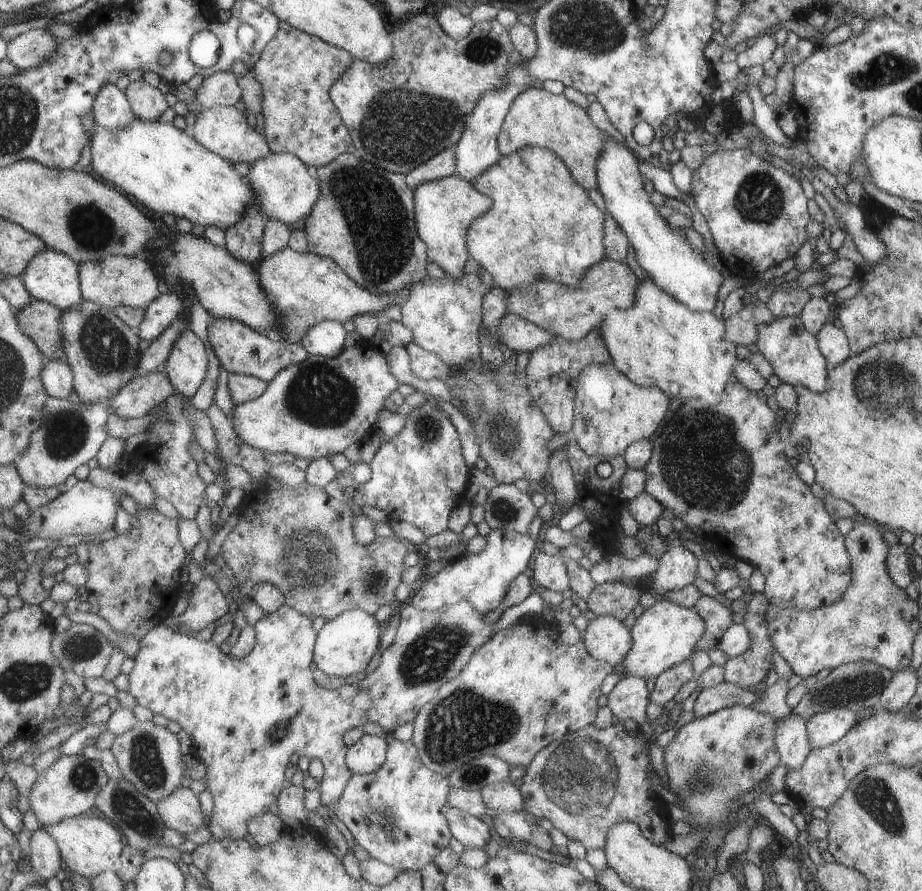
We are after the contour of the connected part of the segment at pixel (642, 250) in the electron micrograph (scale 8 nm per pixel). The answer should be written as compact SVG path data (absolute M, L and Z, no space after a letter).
M612 138L603 141L602 152L599 153L597 163L595 163L596 189L603 197L603 208L607 209L615 222L620 225L620 229L625 233L635 252L635 264L645 270L649 279L693 312L709 312L715 304L717 288L723 282L721 274L707 266L707 262L701 258L703 254L697 254L697 250L689 248L689 243L681 229L671 230L665 224L665 219L657 214L655 207L649 202L648 192L643 189L643 184L641 184L642 176L637 168L638 161L637 156L623 144Z

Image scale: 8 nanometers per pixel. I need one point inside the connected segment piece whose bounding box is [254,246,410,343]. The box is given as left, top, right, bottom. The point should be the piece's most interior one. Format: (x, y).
(303, 288)

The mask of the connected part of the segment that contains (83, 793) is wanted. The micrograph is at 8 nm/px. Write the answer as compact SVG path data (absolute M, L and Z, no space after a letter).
M61 755L48 769L37 775L29 794L29 804L39 826L56 825L63 819L88 814L96 806L99 792L111 780L103 765L81 755Z

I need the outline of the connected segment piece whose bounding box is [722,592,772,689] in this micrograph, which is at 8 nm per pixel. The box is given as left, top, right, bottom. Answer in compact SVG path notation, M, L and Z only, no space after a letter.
M760 592L749 593L743 624L750 636L750 647L743 654L729 657L722 664L724 680L742 689L753 689L762 681L771 663L772 644L768 639L764 617L766 606L766 598Z

